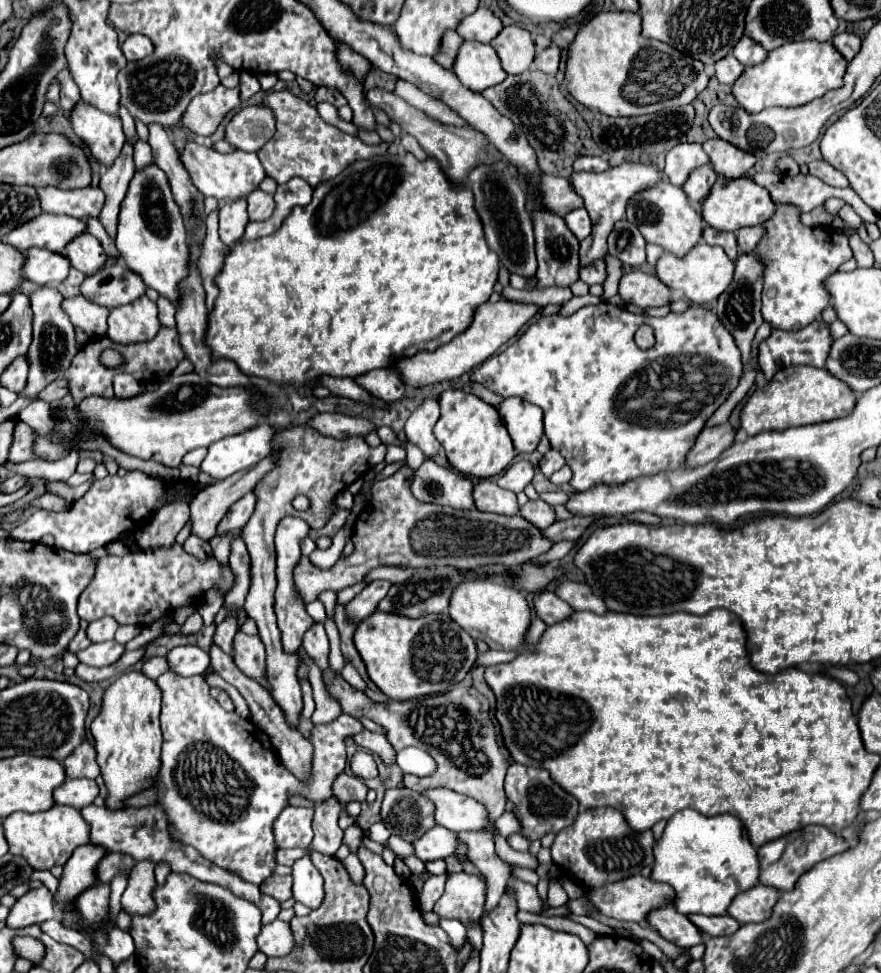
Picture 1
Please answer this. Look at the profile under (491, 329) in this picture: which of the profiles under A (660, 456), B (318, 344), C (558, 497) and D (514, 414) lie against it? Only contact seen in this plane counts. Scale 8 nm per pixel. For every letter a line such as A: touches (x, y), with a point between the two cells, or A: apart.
A: touches (483, 361)
B: touches (448, 342)
C: apart
D: apart

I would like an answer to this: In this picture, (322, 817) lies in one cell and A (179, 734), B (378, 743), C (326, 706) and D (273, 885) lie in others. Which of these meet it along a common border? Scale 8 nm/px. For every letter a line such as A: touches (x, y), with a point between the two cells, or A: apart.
A: touches (323, 800)
B: apart
C: apart
D: apart

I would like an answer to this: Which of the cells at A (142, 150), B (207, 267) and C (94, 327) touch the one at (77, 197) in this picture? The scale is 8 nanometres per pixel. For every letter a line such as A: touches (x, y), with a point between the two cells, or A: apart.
A: apart
B: apart
C: apart

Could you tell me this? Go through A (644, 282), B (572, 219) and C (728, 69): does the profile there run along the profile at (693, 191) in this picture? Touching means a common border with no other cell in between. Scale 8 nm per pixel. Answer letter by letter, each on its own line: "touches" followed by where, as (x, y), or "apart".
A: apart
B: apart
C: apart

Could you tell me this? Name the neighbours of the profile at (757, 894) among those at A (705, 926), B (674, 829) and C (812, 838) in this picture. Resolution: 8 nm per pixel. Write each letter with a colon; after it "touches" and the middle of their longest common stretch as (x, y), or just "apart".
A: touches (734, 918)
B: touches (738, 895)
C: touches (770, 886)

